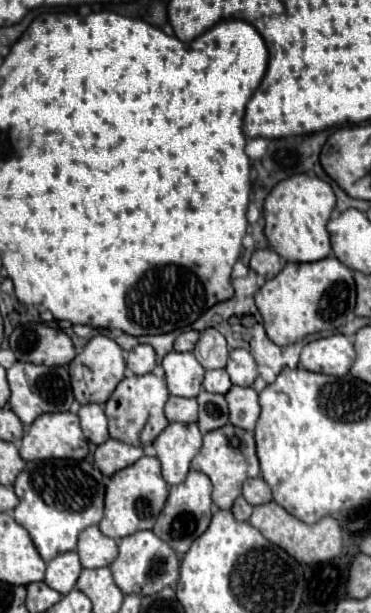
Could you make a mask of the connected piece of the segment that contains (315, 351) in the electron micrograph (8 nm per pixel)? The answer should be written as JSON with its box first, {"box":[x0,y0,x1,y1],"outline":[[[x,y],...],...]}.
{"box":[299,333,355,377],"outline":[[[341,333],[330,336],[306,343],[301,349],[299,365],[303,369],[335,377],[351,374],[351,367],[355,363],[355,342],[353,345]]]}

